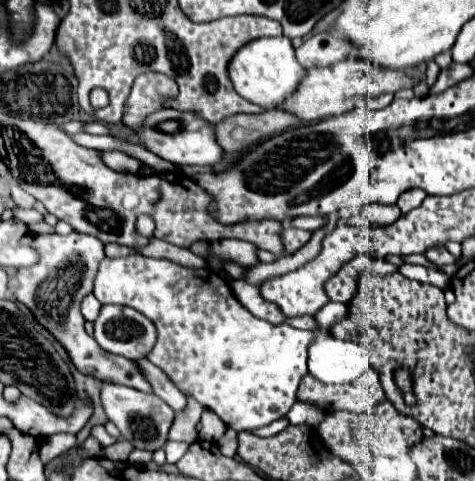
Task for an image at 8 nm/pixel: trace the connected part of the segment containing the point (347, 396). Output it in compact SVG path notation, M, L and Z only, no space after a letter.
M372 368L356 382L340 386L320 384L316 378L306 374L298 388L298 400L316 402L324 412L332 410L330 404L346 404L348 412L368 412L384 400L384 390Z

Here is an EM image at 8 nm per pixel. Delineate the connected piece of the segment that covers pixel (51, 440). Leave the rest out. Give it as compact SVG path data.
M52 434L46 440L42 440L42 444L40 444L40 460L44 464L48 464L52 458L56 458L64 450L72 448L74 444L76 444L74 434Z

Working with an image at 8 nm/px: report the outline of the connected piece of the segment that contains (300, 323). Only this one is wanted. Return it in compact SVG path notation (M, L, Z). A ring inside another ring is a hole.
M297 316L286 318L285 323L301 330L314 330L317 328L317 322L312 316Z

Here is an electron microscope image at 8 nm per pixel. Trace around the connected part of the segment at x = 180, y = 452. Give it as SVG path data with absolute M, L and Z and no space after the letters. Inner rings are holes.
M168 442L166 446L164 446L164 450L166 450L166 460L170 462L170 464L174 464L176 460L180 460L182 456L184 456L184 452L188 450L188 442Z

